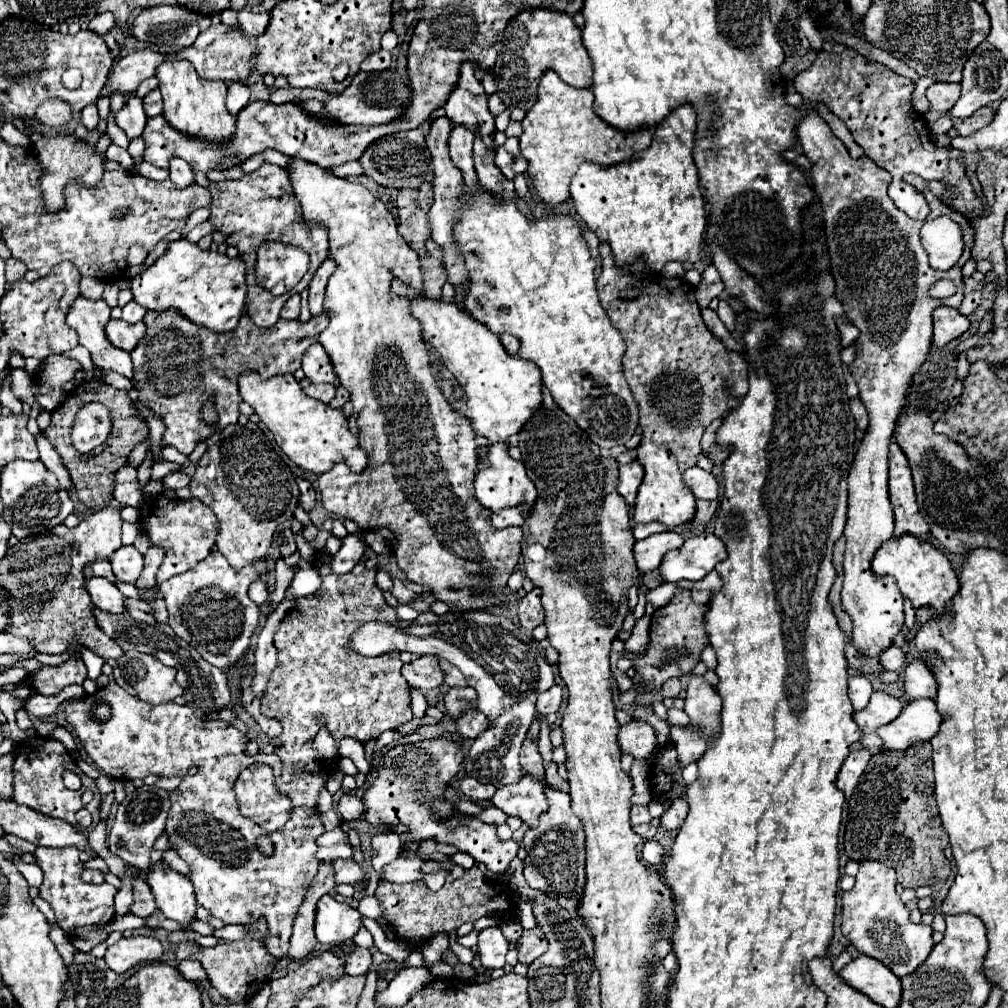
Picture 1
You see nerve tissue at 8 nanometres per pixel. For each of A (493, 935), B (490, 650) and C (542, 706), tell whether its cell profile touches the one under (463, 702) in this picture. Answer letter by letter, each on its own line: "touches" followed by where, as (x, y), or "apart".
A: apart
B: touches (476, 694)
C: apart

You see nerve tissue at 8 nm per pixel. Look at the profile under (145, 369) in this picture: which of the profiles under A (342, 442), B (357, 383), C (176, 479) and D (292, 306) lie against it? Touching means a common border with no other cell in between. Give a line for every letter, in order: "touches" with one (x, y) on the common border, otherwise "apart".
A: touches (260, 376)
B: touches (325, 326)
C: apart
D: touches (288, 320)

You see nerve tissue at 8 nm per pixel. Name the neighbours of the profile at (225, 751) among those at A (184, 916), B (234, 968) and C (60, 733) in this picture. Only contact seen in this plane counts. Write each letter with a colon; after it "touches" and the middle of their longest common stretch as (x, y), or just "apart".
A: touches (194, 889)
B: touches (266, 935)
C: touches (73, 734)

